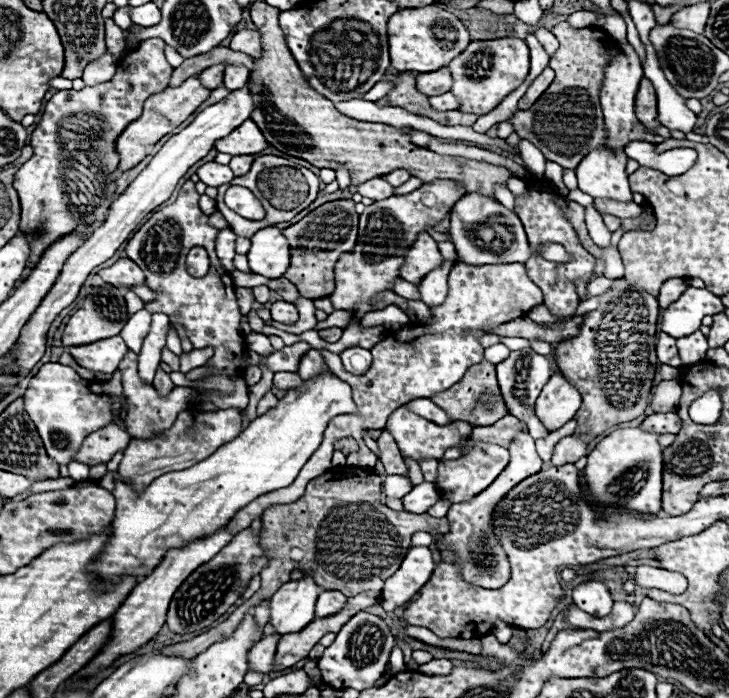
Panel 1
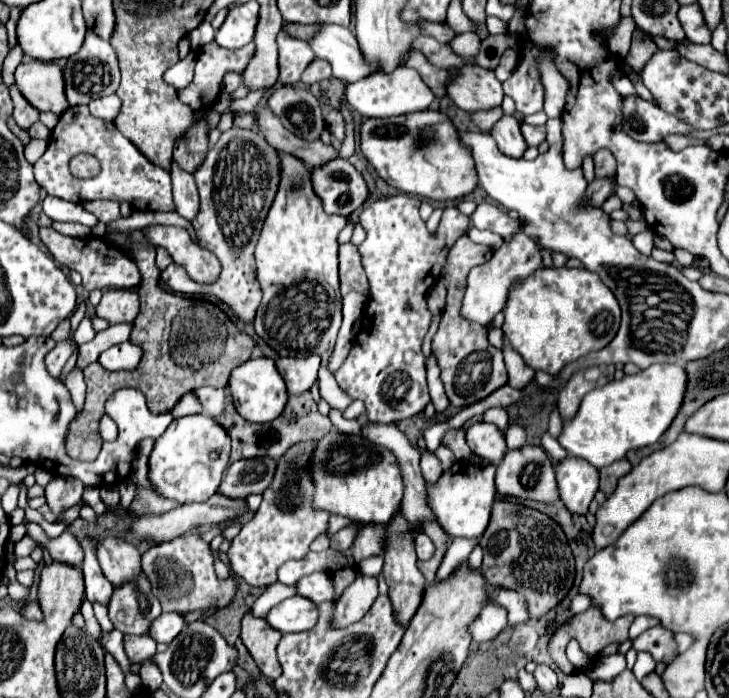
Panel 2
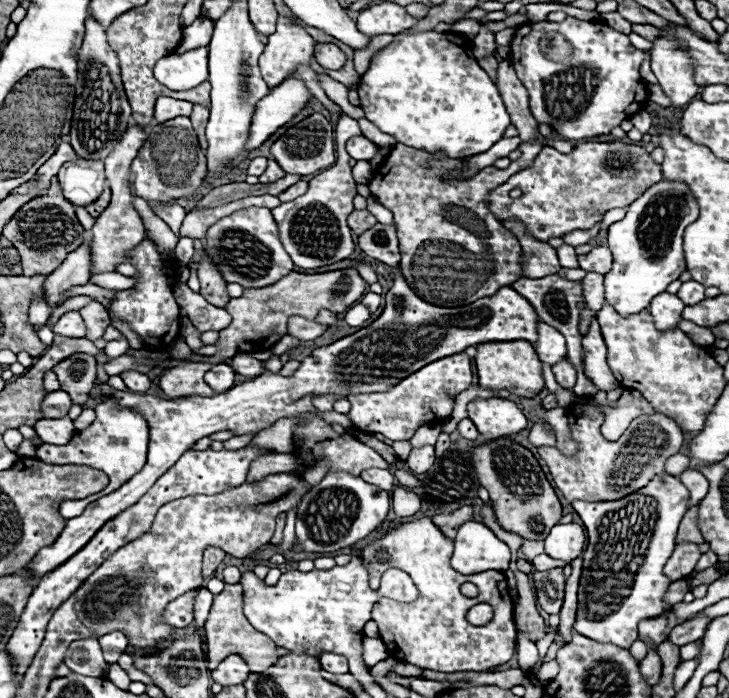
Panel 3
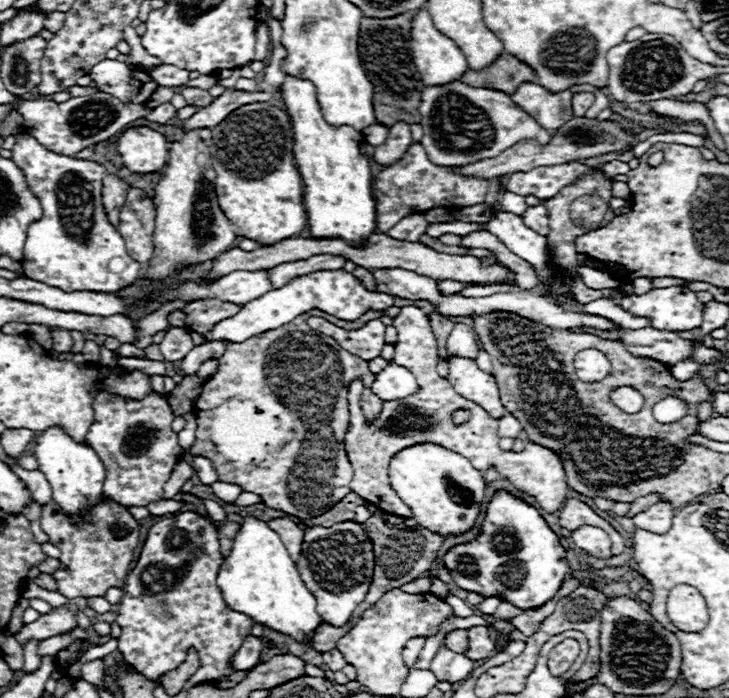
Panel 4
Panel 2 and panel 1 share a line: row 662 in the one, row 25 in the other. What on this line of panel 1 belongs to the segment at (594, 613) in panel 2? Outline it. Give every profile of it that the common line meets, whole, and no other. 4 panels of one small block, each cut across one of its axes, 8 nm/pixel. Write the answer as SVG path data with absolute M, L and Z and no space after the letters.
M568 22L556 24L552 34L560 42L560 48L550 58L550 68L556 72L556 78L530 110L518 110L508 122L520 138L540 148L546 160L558 162L564 168L576 168L590 150L602 146L606 140L598 92L602 86L602 68L618 52L618 44L604 30L572 28Z

